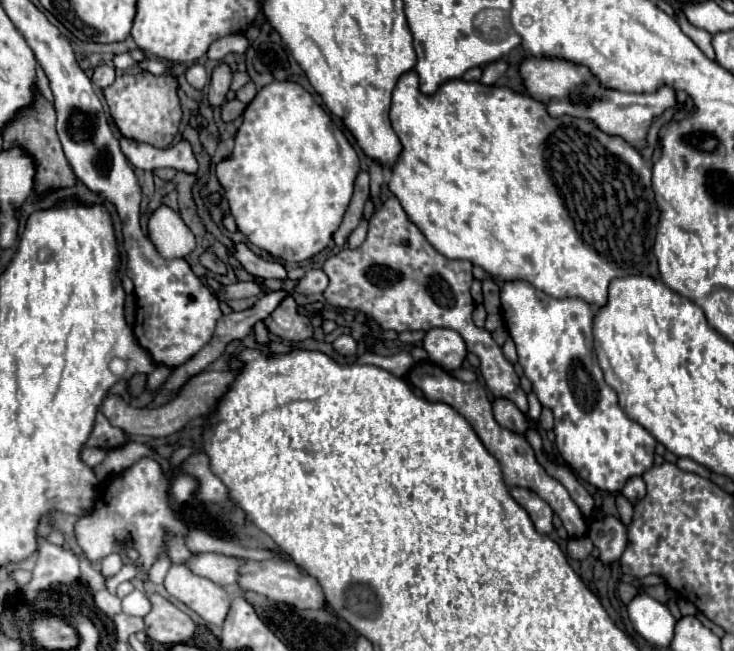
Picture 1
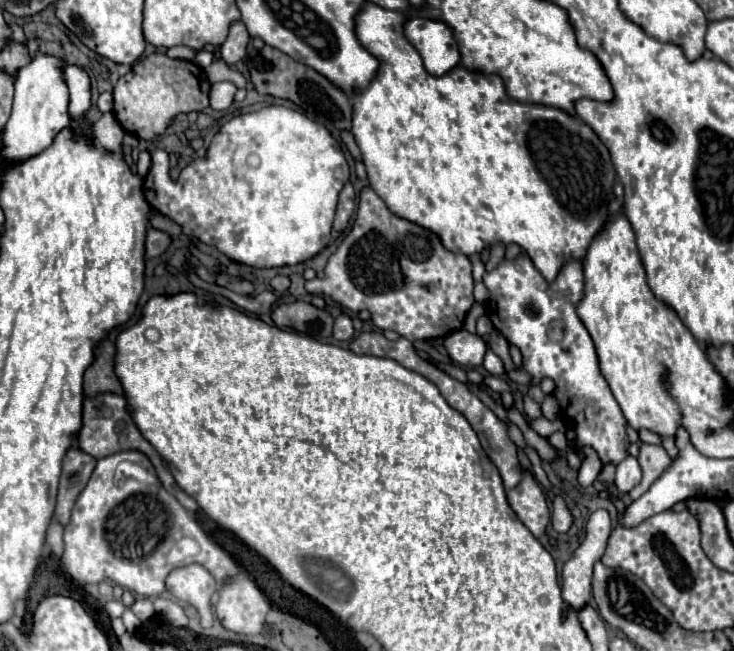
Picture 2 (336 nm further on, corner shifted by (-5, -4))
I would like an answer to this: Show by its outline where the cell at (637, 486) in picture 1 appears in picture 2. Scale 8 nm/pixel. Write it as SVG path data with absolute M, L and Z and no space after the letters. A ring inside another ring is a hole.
M628 455L626 459L622 459L618 465L616 465L616 489L622 491L622 493L628 493L634 485L638 485L642 479L642 471L640 471L640 465L636 461L636 457Z

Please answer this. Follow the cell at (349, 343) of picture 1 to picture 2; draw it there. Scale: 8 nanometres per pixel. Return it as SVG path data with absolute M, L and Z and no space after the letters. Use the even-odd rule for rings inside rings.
M344 313L340 317L336 317L336 321L334 321L334 337L338 341L348 341L352 337L352 333L354 333L352 319L348 315L344 315Z

